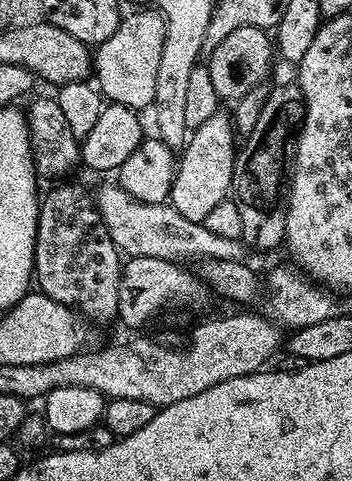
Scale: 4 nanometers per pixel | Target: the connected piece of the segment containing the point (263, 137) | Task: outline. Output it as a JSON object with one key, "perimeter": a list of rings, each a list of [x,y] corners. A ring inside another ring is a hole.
{"perimeter":[[[296,83],[273,85],[262,114],[249,136],[244,138],[237,159],[233,163],[231,199],[239,207],[243,223],[241,241],[253,249],[277,249],[285,245],[287,186],[291,180],[291,166],[297,151],[297,135],[305,122],[305,100]]]}

